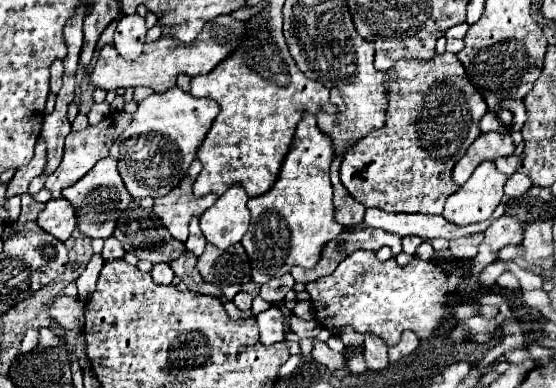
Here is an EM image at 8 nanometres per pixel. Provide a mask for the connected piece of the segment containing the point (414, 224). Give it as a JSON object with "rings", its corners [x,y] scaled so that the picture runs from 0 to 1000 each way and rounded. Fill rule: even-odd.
{"rings":[[[897,526],[887,557],[862,577],[844,582],[818,582],[804,572],[797,557],[775,557],[775,552],[700,552],[685,546],[682,536],[660,536],[656,546],[656,582],[660,588],[685,588],[718,608],[757,608],[764,619],[772,613],[829,613],[854,598],[872,598],[887,567],[908,552],[908,526]]]}

